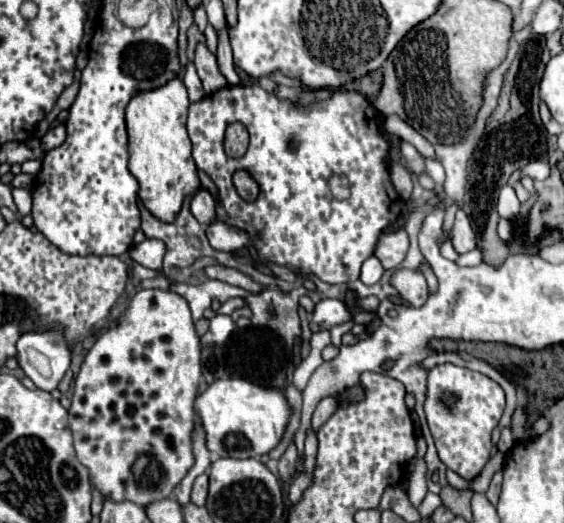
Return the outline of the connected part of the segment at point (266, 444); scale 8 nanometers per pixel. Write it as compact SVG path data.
M218 379L196 397L196 411L206 429L208 449L220 457L262 457L282 439L292 407L280 389L262 387L246 379Z

